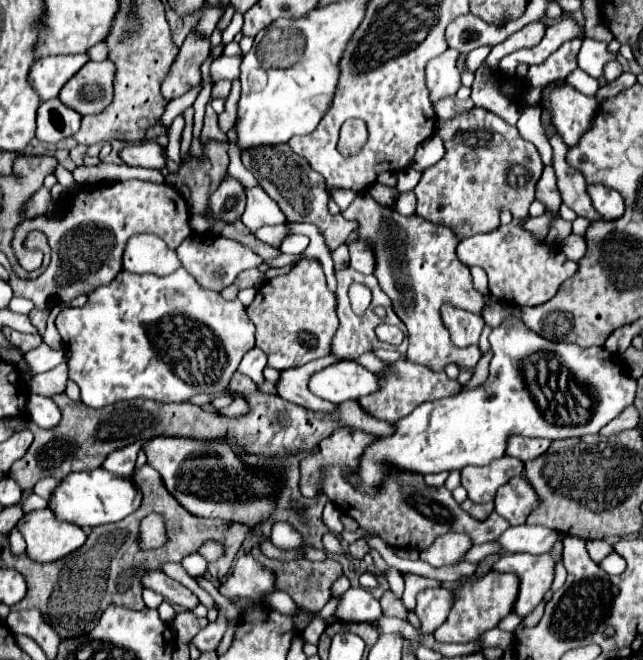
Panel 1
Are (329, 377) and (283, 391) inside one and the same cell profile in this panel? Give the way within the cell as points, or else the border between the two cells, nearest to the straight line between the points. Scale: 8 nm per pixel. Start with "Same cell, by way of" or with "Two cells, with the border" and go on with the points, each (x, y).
Two cells, with the border (337, 361), (333, 365), (329, 365), (315, 373), (310, 379), (309, 388), (313, 395), (338, 406)

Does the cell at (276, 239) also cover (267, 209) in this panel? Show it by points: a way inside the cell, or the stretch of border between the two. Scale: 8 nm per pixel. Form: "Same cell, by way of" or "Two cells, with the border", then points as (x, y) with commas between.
Two cells, with the border (254, 233), (257, 232), (259, 229), (262, 229), (264, 226), (277, 226), (286, 222)

